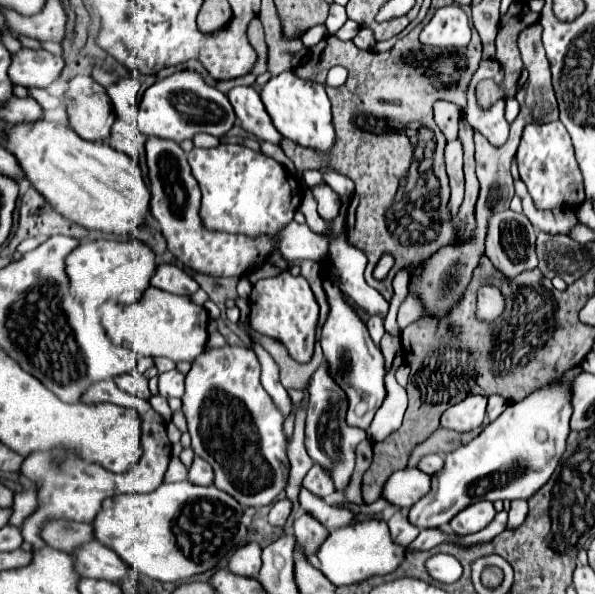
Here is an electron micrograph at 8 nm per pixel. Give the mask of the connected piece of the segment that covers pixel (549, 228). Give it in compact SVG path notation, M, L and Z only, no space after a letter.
M514 182L516 186L516 194L522 198L522 206L524 206L524 214L528 216L528 220L542 232L546 234L570 234L570 230L576 226L578 218L570 208L564 210L538 210L532 204L532 198L526 190L526 186L522 182Z

